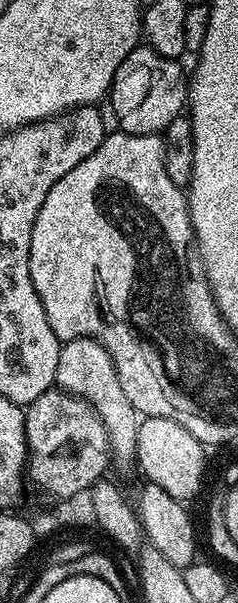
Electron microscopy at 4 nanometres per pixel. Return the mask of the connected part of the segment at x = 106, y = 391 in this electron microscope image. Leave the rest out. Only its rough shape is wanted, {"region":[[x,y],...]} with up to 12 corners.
{"region":[[94,338],[62,345],[56,385],[105,425],[112,457],[137,457],[141,418]]}

